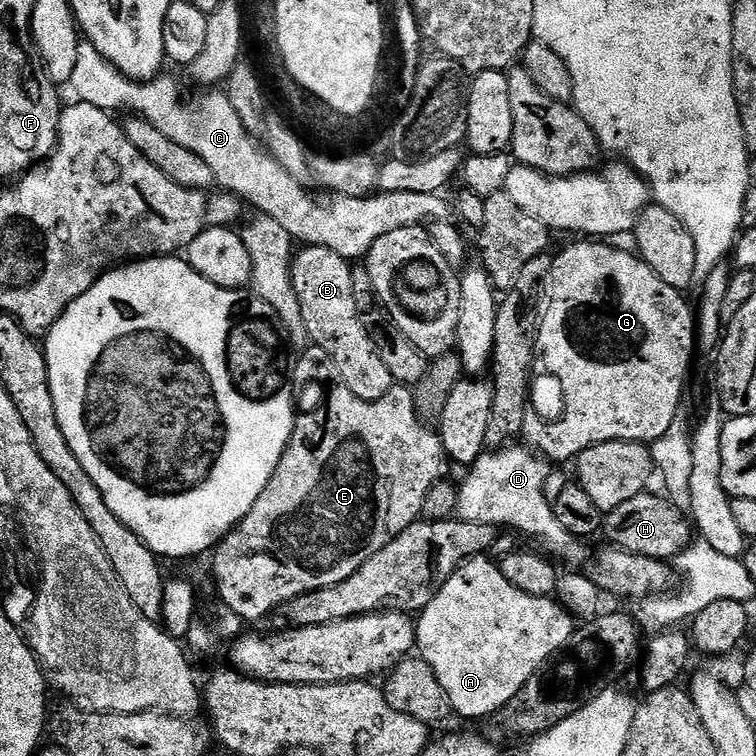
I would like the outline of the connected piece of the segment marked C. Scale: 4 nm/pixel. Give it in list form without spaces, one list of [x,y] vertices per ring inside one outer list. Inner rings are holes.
[[[87,42],[81,43],[78,50],[78,66],[74,66],[74,74],[70,81],[70,88],[76,91],[75,99],[82,104],[98,106],[98,110],[109,114],[124,111],[124,114],[141,116],[143,120],[148,121],[170,142],[178,142],[178,146],[186,146],[210,170],[214,170],[216,175],[216,184],[225,192],[231,192],[232,195],[240,197],[245,205],[253,204],[257,213],[265,216],[272,216],[292,236],[293,241],[299,242],[304,246],[313,248],[325,248],[334,250],[342,259],[349,262],[356,262],[356,259],[367,257],[370,246],[382,238],[382,234],[390,234],[390,230],[399,228],[415,228],[417,226],[427,225],[434,220],[445,219],[450,212],[450,204],[443,199],[440,194],[390,194],[389,192],[380,192],[364,198],[350,198],[349,196],[333,195],[331,198],[325,198],[323,195],[315,196],[312,192],[304,189],[305,185],[299,180],[295,180],[290,174],[286,174],[283,168],[273,156],[269,156],[267,151],[254,139],[254,136],[243,128],[243,124],[234,112],[234,107],[228,101],[225,93],[220,90],[208,90],[205,96],[200,96],[197,100],[192,100],[187,104],[184,96],[180,93],[180,84],[172,76],[161,74],[155,80],[138,81],[131,80],[126,74],[122,74],[115,68],[110,61],[102,58],[98,50]]]

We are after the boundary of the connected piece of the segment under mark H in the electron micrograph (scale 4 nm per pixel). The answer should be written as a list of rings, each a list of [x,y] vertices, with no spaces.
[[[652,490],[630,498],[618,510],[610,510],[602,520],[602,536],[614,548],[621,548],[630,554],[654,558],[665,562],[675,561],[676,557],[692,543],[694,528],[689,517],[679,512],[671,501],[663,495],[655,496]]]

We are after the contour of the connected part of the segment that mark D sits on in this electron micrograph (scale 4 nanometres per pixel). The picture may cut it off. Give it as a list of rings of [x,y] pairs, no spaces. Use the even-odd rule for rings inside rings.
[[[524,446],[516,447],[486,450],[473,462],[469,477],[458,486],[460,493],[456,510],[459,519],[497,526],[505,524],[505,529],[525,532],[526,535],[541,540],[557,561],[587,565],[590,560],[590,551],[584,545],[587,543],[581,537],[565,532],[562,522],[558,522],[556,516],[546,514],[544,483],[550,471],[549,465],[535,451]]]

